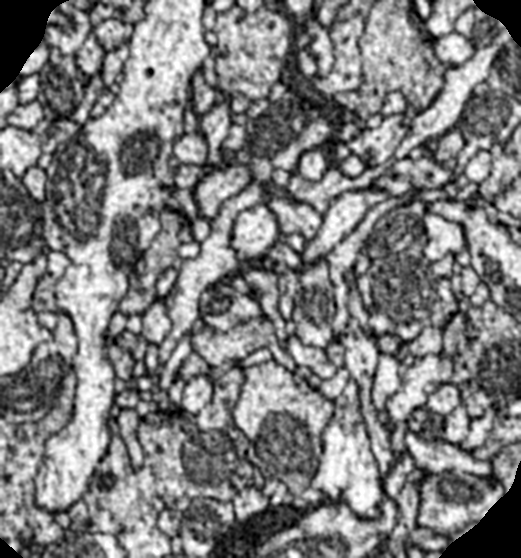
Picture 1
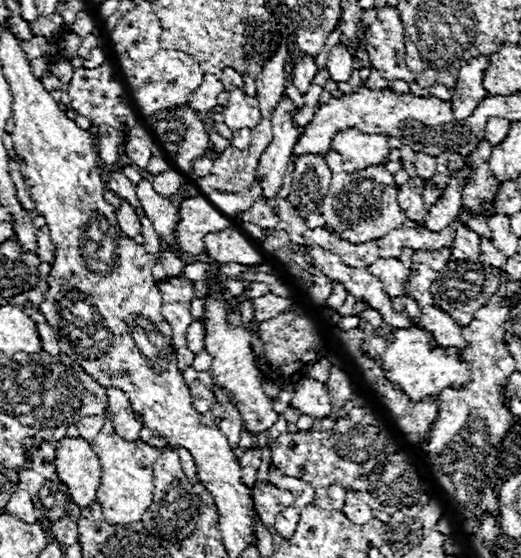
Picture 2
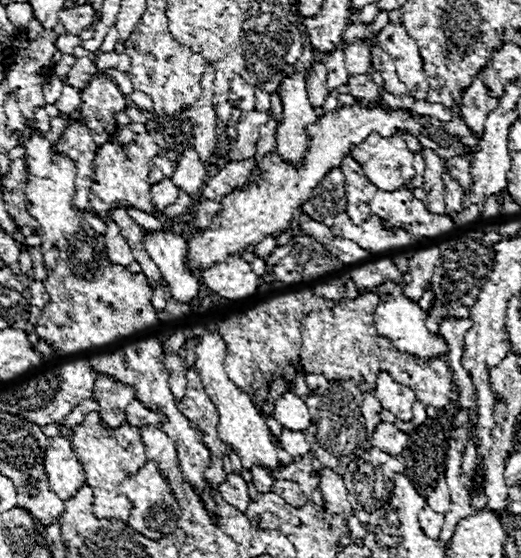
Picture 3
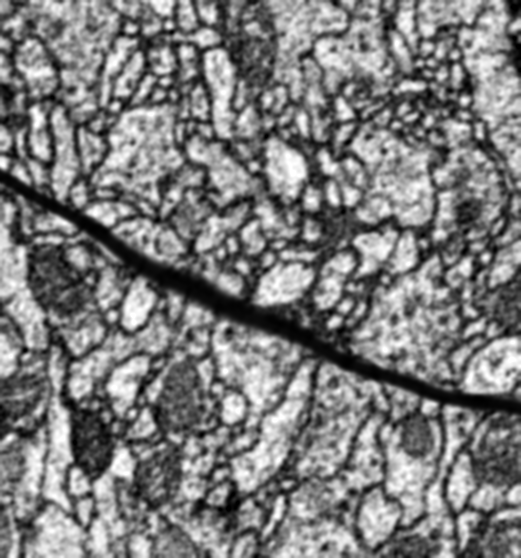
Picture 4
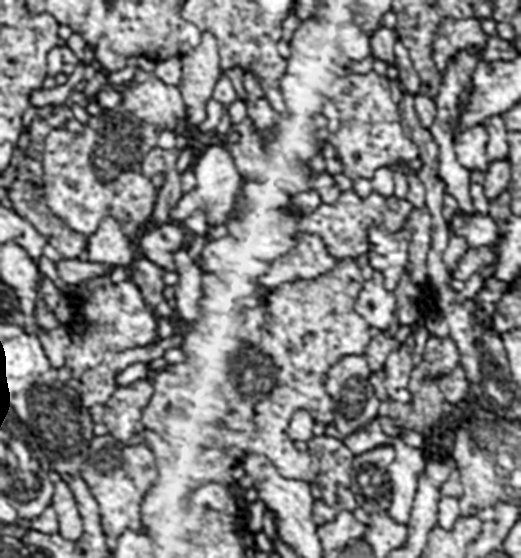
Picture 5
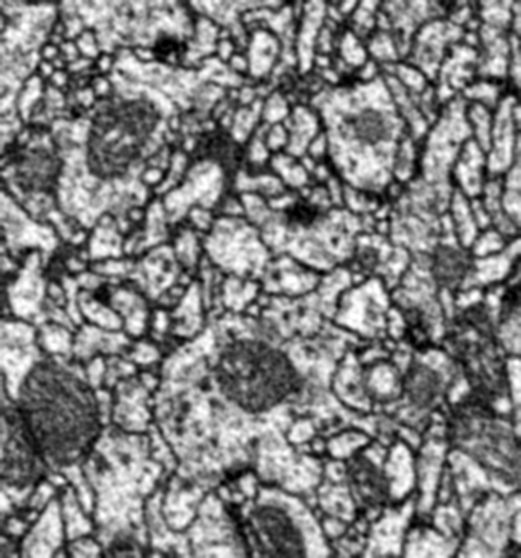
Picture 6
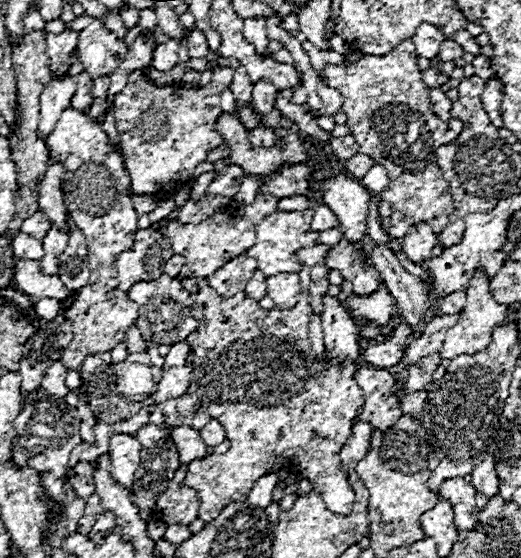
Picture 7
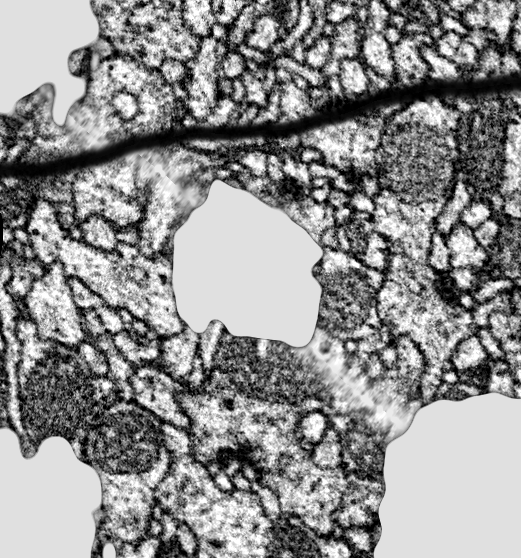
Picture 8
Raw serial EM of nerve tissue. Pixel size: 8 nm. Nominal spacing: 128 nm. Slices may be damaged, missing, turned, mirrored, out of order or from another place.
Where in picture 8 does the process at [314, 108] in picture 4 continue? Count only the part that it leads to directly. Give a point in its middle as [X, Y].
[198, 17]

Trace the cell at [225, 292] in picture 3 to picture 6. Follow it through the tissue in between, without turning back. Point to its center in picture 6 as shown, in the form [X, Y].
[234, 245]

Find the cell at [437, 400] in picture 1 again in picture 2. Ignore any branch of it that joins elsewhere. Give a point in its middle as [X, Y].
[467, 243]

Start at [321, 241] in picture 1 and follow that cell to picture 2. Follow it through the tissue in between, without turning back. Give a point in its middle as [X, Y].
[274, 163]

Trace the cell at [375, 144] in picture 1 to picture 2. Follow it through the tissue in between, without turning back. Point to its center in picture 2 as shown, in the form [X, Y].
[241, 112]

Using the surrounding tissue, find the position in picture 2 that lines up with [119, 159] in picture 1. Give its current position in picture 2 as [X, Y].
[90, 272]

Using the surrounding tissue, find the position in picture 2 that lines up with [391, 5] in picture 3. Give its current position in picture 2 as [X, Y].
[378, 3]

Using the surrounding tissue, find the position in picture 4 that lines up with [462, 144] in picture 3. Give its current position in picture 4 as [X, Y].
[57, 145]

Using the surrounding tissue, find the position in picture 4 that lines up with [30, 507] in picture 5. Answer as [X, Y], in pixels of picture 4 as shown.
[493, 489]

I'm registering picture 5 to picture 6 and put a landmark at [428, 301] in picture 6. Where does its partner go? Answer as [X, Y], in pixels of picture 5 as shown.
[430, 295]

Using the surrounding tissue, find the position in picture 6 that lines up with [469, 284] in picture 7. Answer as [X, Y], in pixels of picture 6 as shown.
[51, 284]

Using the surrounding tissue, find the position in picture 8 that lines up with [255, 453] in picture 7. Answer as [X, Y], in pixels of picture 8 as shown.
[269, 450]

